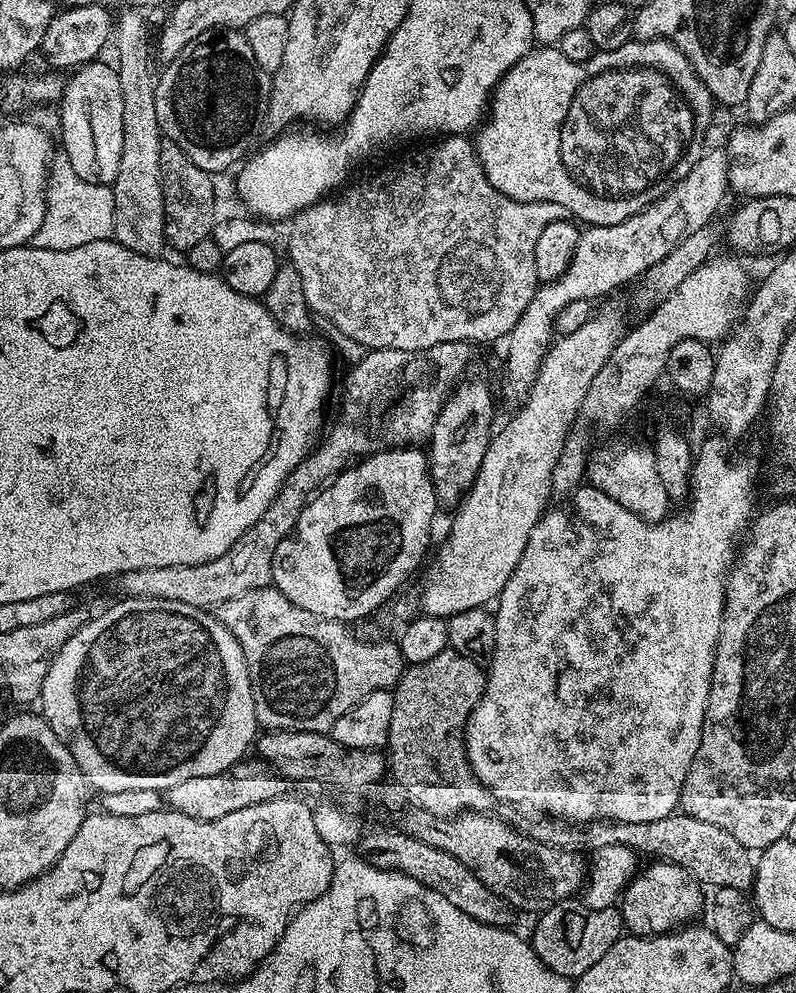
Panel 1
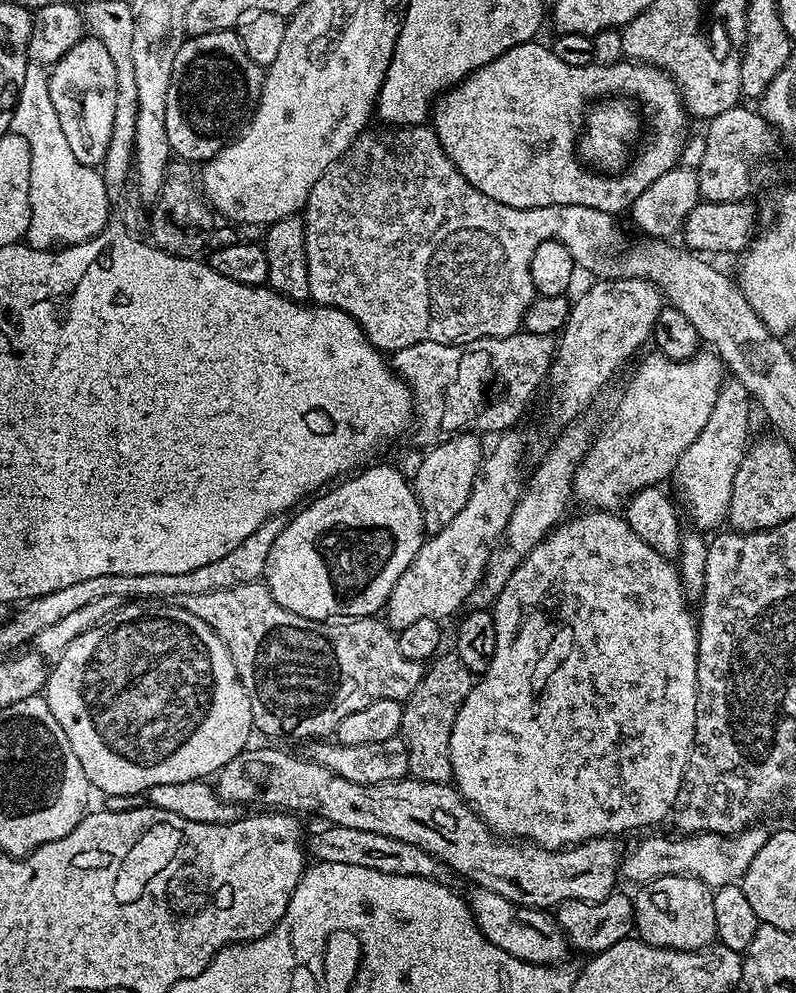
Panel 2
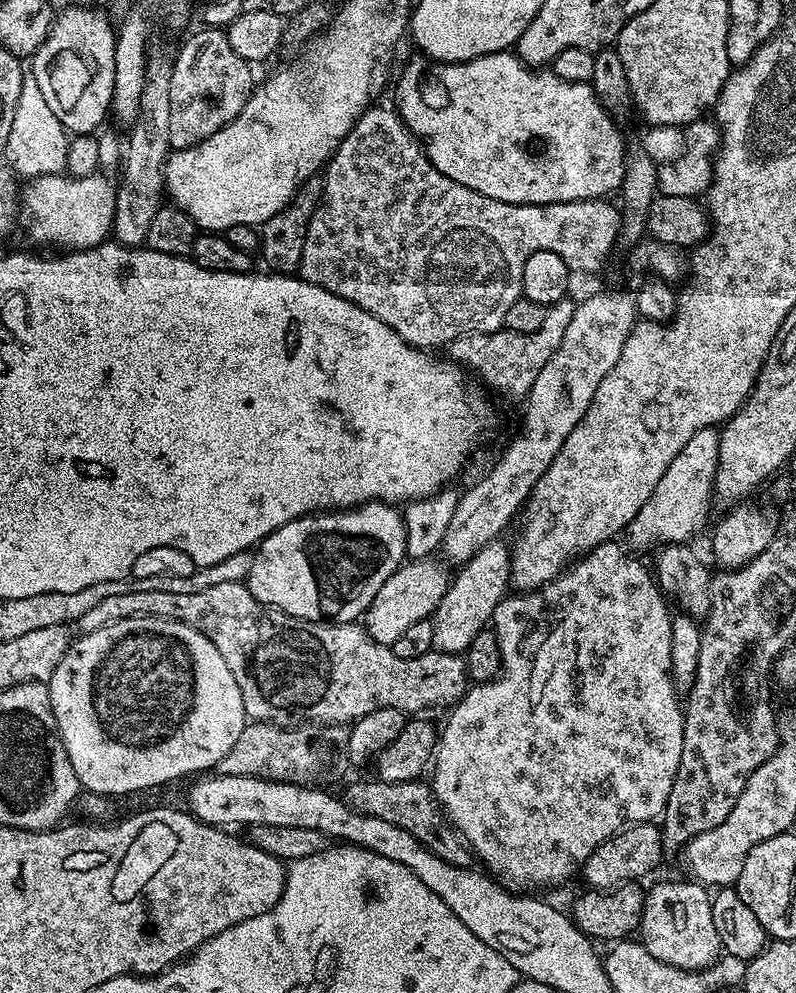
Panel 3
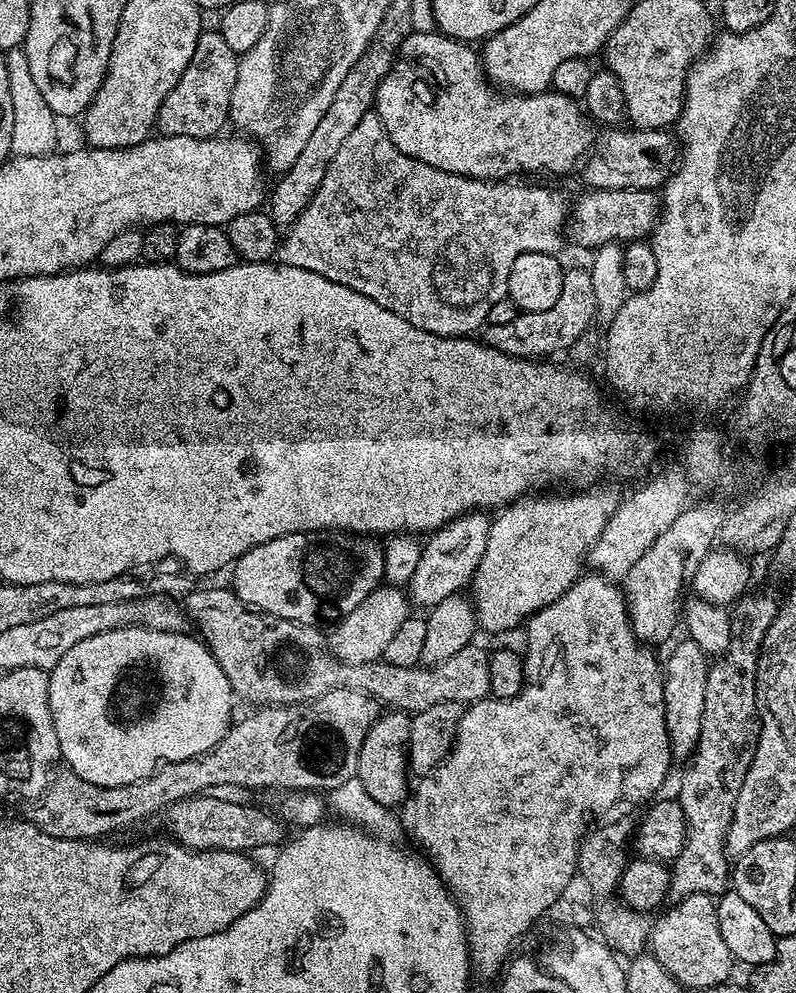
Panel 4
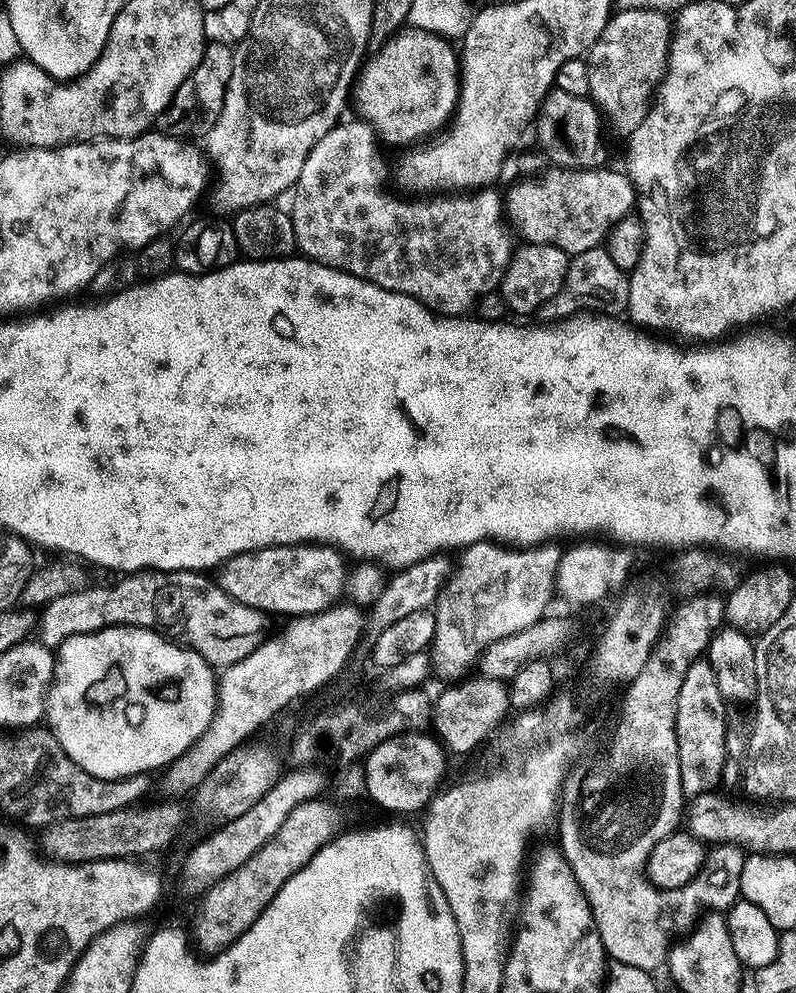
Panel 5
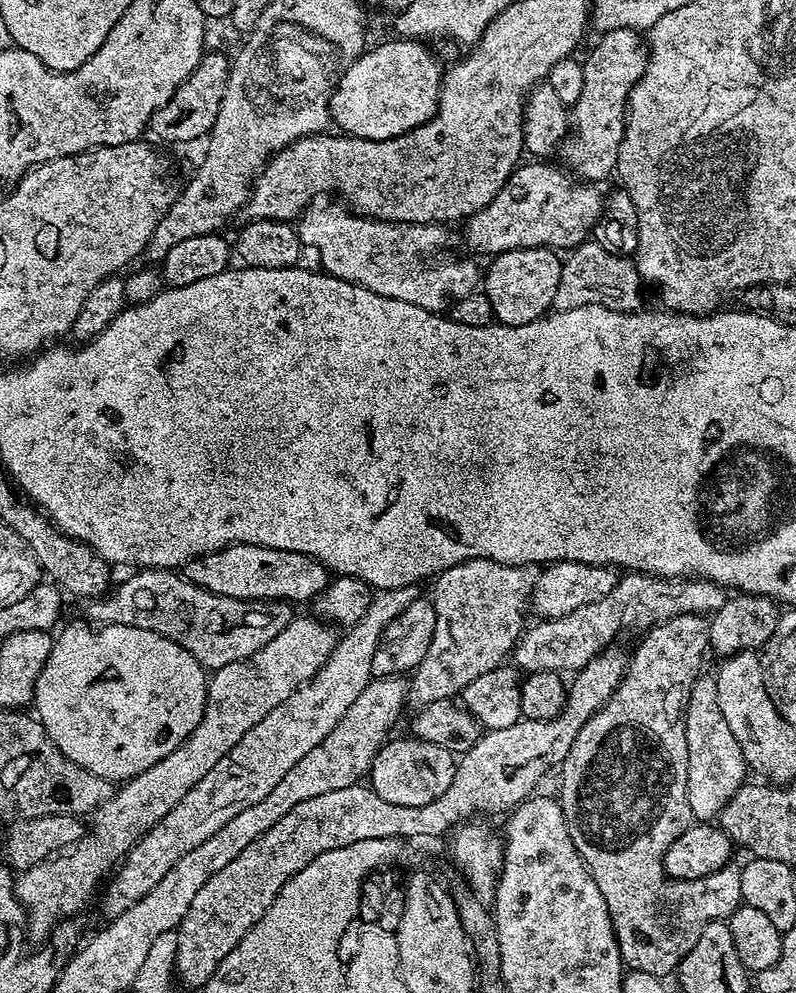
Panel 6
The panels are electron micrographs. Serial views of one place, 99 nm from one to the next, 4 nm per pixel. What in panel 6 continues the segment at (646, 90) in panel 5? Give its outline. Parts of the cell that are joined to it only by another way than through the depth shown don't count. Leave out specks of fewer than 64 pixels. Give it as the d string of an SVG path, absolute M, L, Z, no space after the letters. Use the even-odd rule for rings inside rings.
M609 28L604 36L588 52L588 57L583 57L584 85L582 98L570 108L571 131L564 137L558 149L559 163L569 173L575 174L585 182L601 182L616 171L618 150L622 146L624 137L624 121L628 111L628 95L630 90L640 80L640 76L648 65L648 45L645 37L634 28Z

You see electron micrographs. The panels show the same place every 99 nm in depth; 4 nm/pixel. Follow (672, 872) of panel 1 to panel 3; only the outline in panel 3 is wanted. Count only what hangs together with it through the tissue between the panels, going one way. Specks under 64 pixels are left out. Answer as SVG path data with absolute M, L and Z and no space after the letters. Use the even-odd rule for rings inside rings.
M664 880L647 889L638 940L646 950L650 950L650 954L654 954L654 958L658 958L658 962L696 972L720 959L722 949L714 926L709 889L699 882L688 880Z

